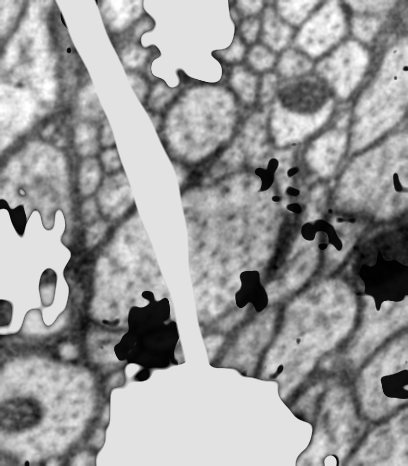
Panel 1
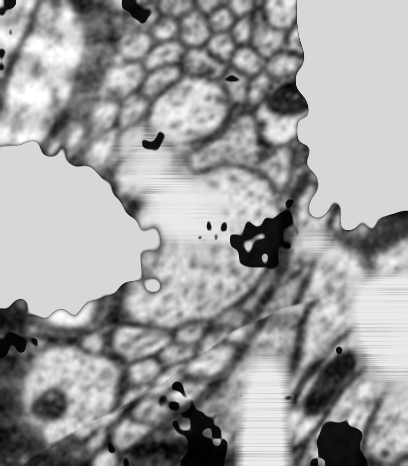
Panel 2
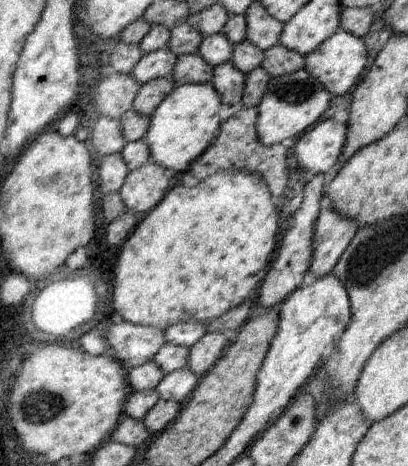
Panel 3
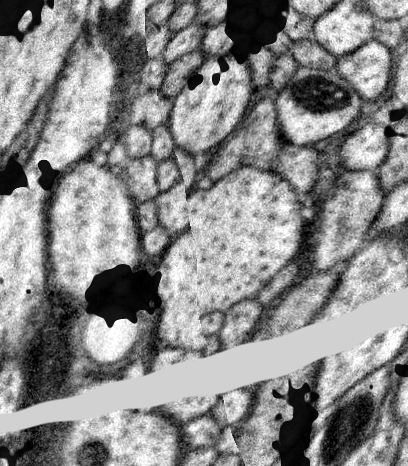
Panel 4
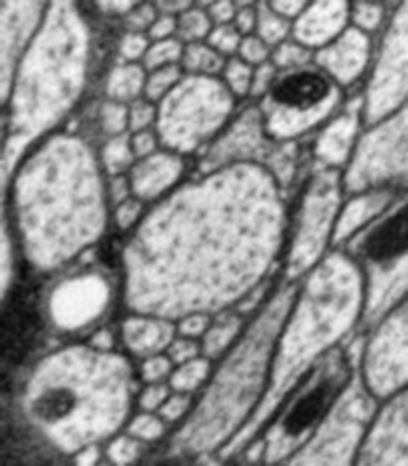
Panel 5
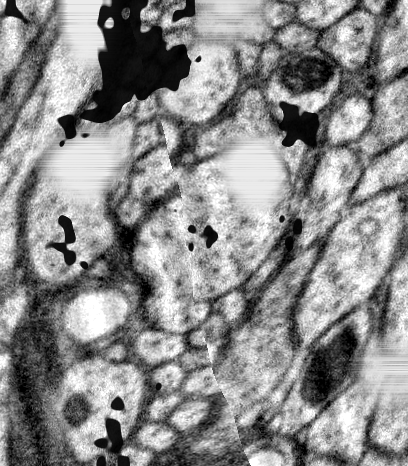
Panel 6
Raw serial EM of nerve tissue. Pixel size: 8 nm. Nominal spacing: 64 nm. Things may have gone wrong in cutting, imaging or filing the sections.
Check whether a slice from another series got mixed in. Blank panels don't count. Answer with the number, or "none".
none

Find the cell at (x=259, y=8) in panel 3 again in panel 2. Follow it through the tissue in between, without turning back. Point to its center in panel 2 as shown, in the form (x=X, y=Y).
(x=268, y=42)

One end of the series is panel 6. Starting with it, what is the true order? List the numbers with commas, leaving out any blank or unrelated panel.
6, 4, 2, 5, 1, 3

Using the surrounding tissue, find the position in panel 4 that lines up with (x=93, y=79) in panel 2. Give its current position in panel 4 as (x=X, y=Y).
(x=123, y=110)

